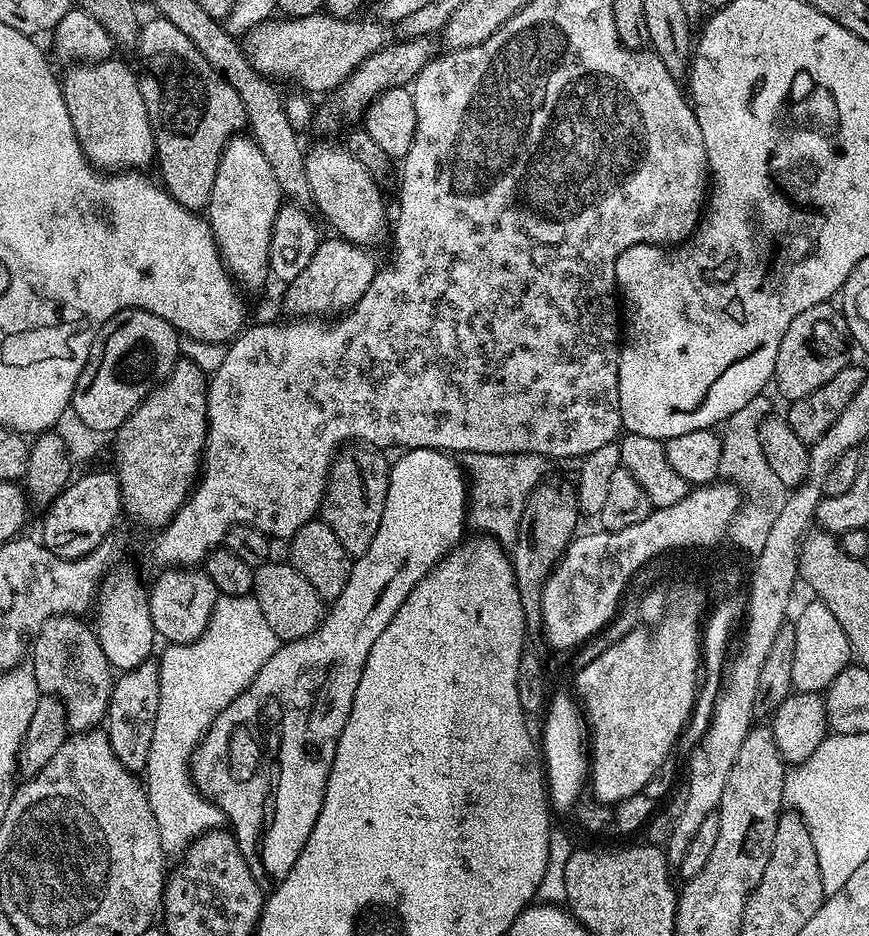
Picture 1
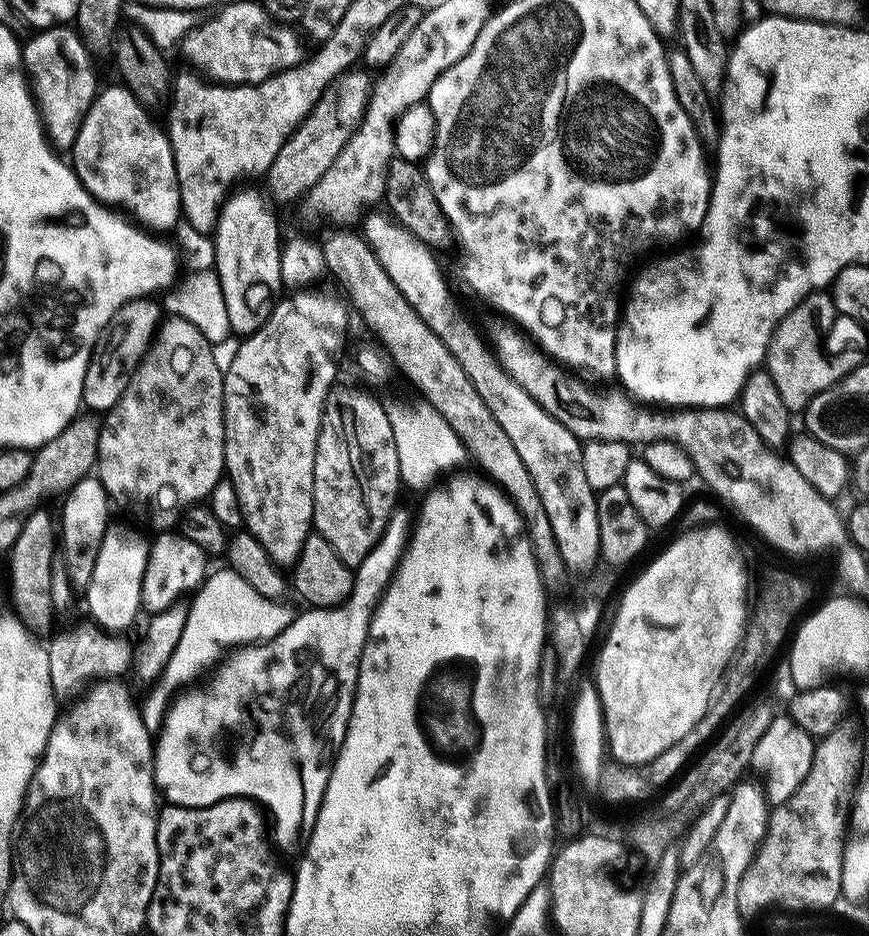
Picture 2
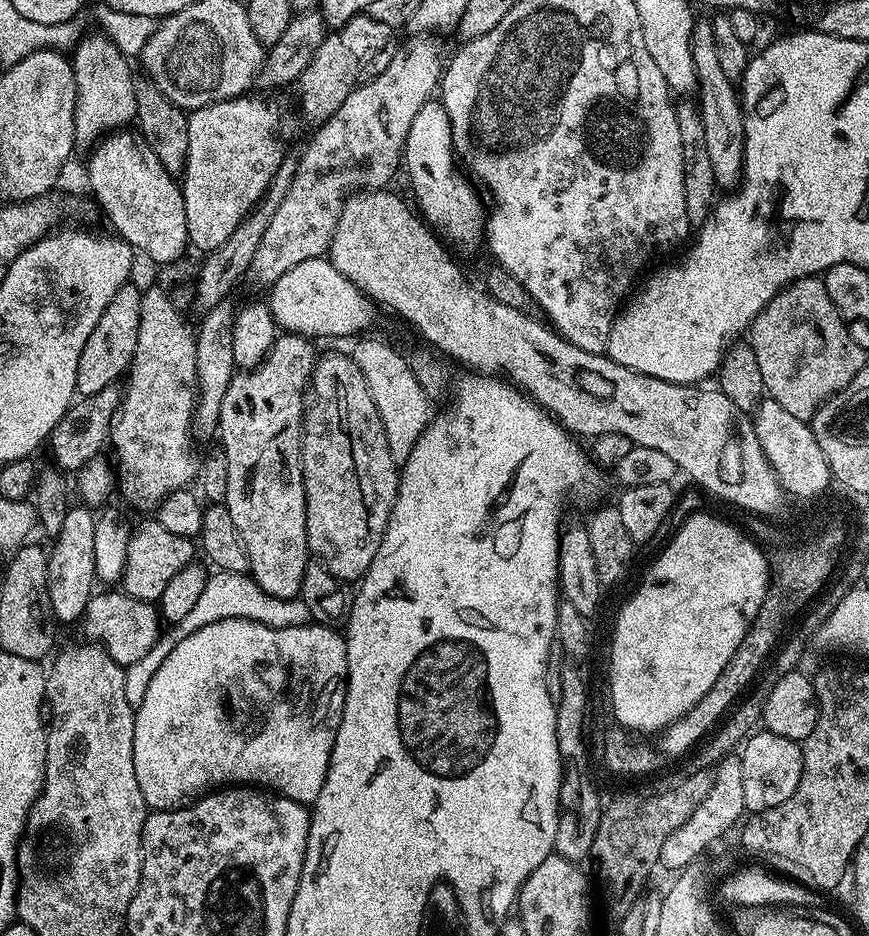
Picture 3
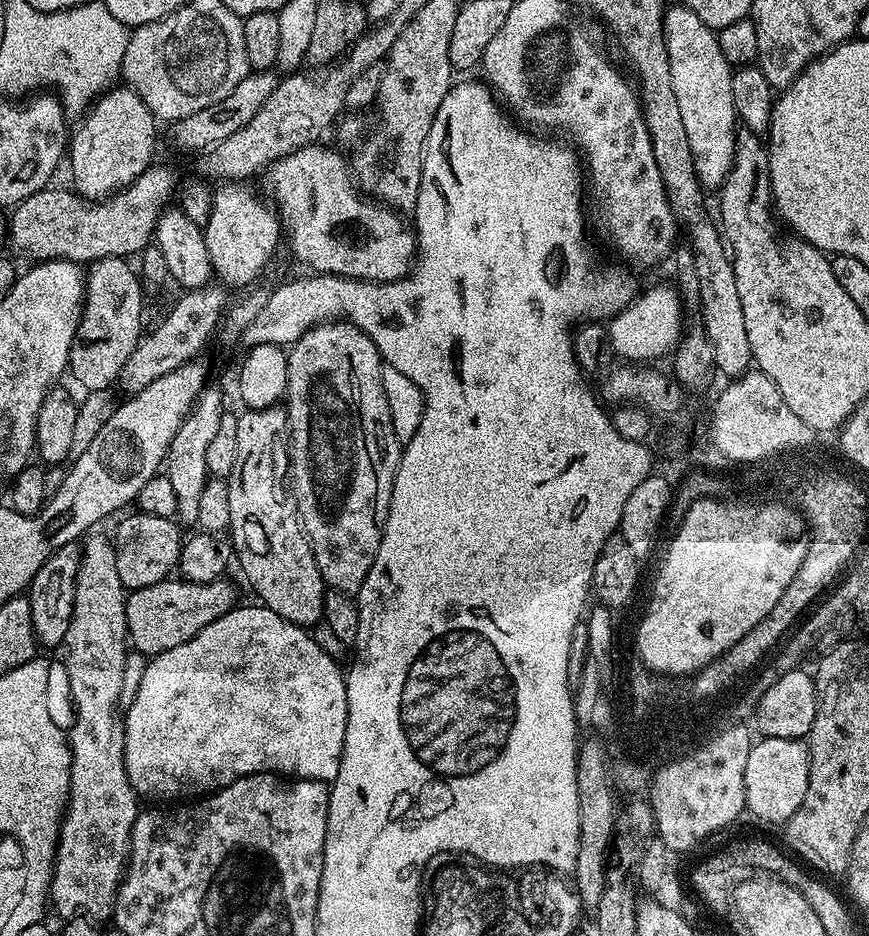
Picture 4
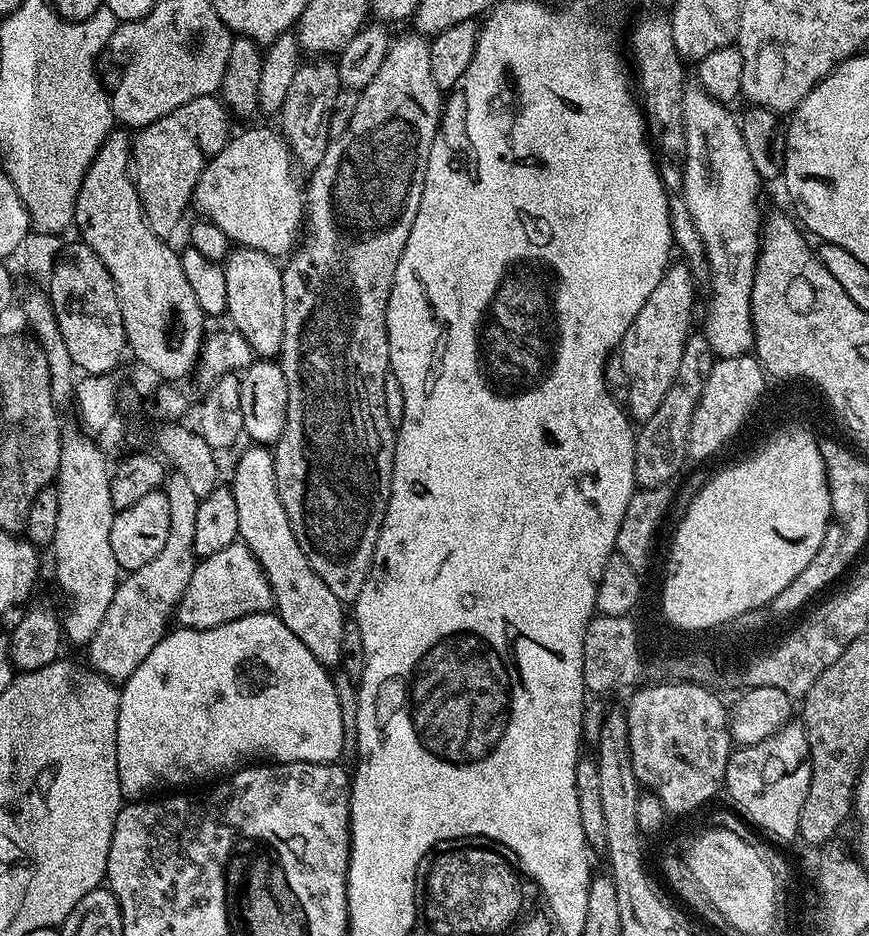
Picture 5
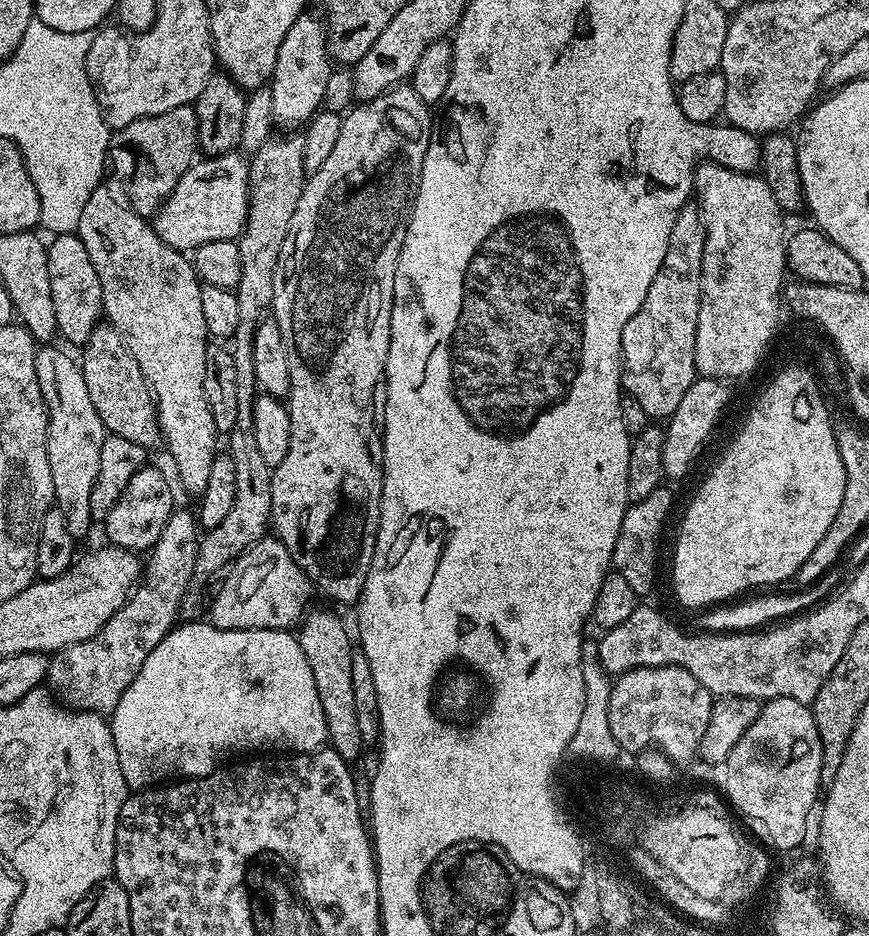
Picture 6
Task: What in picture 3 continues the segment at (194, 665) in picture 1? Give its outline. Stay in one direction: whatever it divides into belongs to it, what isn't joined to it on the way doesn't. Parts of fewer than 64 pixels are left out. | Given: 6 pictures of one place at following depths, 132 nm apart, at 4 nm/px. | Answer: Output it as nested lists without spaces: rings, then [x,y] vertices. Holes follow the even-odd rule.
[[[213,571],[206,582],[206,590],[202,590],[201,597],[198,598],[198,606],[186,614],[186,618],[175,621],[172,628],[163,633],[152,649],[143,658],[138,658],[138,662],[127,665],[124,677],[128,687],[128,700],[133,706],[139,706],[142,698],[146,698],[146,688],[150,686],[150,680],[154,674],[158,674],[158,668],[166,662],[170,650],[182,638],[202,630],[202,626],[210,626],[210,622],[222,622],[226,618],[246,618],[247,620],[257,620],[259,624],[265,624],[271,628],[293,628],[302,626],[312,620],[310,606],[302,598],[287,600],[286,598],[276,598],[274,594],[268,594],[258,586],[258,582],[252,579],[248,572],[221,572]]]

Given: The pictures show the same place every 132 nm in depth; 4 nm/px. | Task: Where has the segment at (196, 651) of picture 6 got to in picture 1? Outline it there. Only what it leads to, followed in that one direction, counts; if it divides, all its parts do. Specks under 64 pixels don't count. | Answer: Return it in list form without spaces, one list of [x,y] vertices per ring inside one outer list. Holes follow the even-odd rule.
[[[410,448],[399,455],[388,470],[386,506],[382,522],[378,522],[378,534],[374,534],[374,542],[367,550],[355,557],[346,590],[331,601],[330,611],[312,635],[281,643],[270,662],[258,670],[254,682],[212,719],[208,733],[192,752],[190,771],[197,790],[217,804],[225,821],[232,823],[230,831],[238,842],[238,850],[242,850],[250,874],[265,890],[277,888],[294,870],[294,862],[298,862],[298,854],[306,846],[310,830],[314,830],[338,738],[350,718],[354,690],[358,690],[366,658],[370,658],[370,646],[390,626],[410,590],[466,536],[469,481],[465,469],[438,448]]]

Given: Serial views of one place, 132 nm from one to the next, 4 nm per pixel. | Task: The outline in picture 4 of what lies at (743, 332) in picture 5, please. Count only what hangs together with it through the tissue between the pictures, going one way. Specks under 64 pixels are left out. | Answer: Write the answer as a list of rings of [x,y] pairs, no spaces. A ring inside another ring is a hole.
[[[676,2],[676,5],[669,7],[664,14],[664,42],[666,44],[666,54],[670,58],[670,78],[674,82],[674,98],[678,98],[678,110],[682,110],[682,123],[686,130],[686,138],[690,141],[690,154],[694,154],[694,170],[697,178],[700,179],[701,185],[708,190],[719,189],[724,183],[728,172],[732,169],[734,162],[734,150],[736,149],[736,134],[738,131],[738,121],[736,111],[734,110],[734,94],[730,90],[730,78],[732,77],[734,68],[733,65],[726,62],[726,58],[722,54],[722,46],[718,46],[718,35],[713,29],[706,26],[704,22],[692,10],[690,10],[682,2]]]

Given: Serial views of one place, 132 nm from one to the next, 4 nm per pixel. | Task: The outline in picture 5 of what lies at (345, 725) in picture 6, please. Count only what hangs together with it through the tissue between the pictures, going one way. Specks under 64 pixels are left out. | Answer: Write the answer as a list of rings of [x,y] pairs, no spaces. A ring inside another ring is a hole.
[[[248,446],[248,449],[236,460],[236,469],[232,472],[230,487],[234,502],[238,506],[239,539],[258,558],[260,569],[270,582],[275,615],[306,645],[306,650],[326,666],[340,663],[342,654],[342,634],[346,617],[345,605],[334,598],[330,586],[314,574],[294,530],[290,530],[290,518],[278,498],[276,485],[276,457],[268,446]]]

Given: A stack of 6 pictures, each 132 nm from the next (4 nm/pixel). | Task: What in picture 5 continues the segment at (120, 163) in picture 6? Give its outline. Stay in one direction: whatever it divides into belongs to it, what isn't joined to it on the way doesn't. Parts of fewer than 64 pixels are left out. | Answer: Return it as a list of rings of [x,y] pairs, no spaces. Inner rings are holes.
[[[213,94],[194,98],[170,114],[150,122],[131,137],[132,180],[144,211],[144,221],[155,236],[171,237],[184,211],[192,204],[192,191],[207,164],[230,139],[229,113],[223,100]]]

